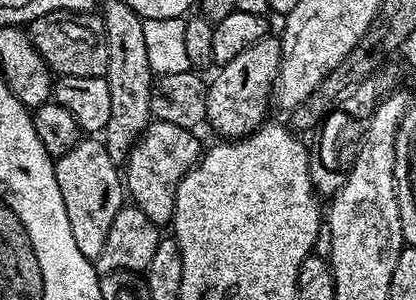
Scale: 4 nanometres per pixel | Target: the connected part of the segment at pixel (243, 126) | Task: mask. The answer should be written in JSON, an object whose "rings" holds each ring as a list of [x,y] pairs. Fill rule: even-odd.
{"rings":[[[269,37],[250,45],[250,49],[238,53],[234,61],[223,64],[220,71],[207,84],[206,123],[220,134],[224,141],[242,139],[264,126],[268,115],[268,95],[273,94],[276,74],[280,72],[280,40]]]}

